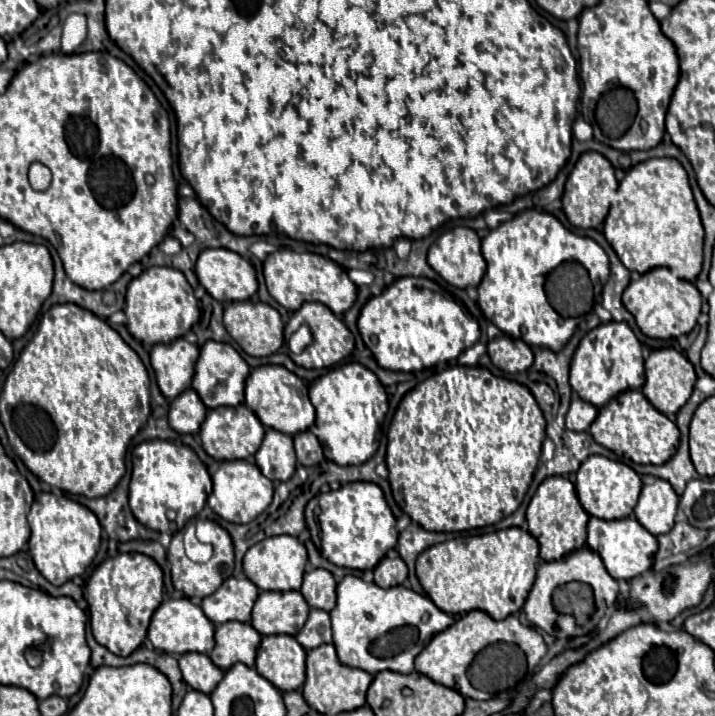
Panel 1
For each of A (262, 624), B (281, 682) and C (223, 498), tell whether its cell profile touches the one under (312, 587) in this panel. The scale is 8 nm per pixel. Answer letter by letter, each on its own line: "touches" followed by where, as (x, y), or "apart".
A: touches (305, 599)
B: apart
C: apart

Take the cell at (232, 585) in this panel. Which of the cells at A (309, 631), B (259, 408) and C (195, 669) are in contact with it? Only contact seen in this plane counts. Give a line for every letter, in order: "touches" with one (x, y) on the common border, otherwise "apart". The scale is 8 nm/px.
A: apart
B: apart
C: apart

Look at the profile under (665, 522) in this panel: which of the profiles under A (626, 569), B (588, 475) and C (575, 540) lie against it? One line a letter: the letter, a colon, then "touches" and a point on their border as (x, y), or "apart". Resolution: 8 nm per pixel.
A: touches (643, 526)
B: touches (638, 497)
C: apart

